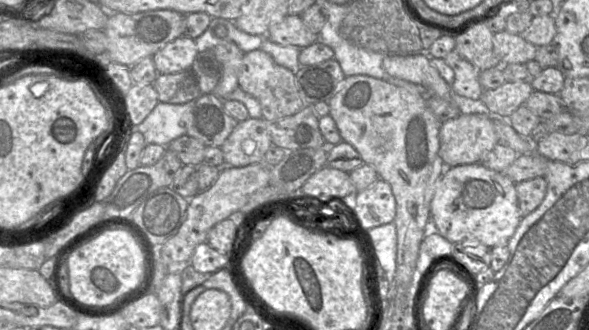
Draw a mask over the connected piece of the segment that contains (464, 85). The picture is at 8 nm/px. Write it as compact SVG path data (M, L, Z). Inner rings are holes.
M455 50L446 56L444 61L454 71L455 80L451 85L453 92L461 97L479 101L483 93L479 83L479 68L463 59Z

